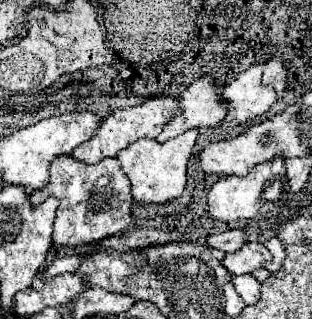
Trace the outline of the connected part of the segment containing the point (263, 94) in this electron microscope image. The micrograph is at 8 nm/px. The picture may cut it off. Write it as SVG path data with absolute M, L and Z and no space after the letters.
M263 61L251 65L221 91L223 99L233 107L239 125L245 125L249 119L269 111L269 107L277 99L273 87L261 83L263 69L265 69Z

